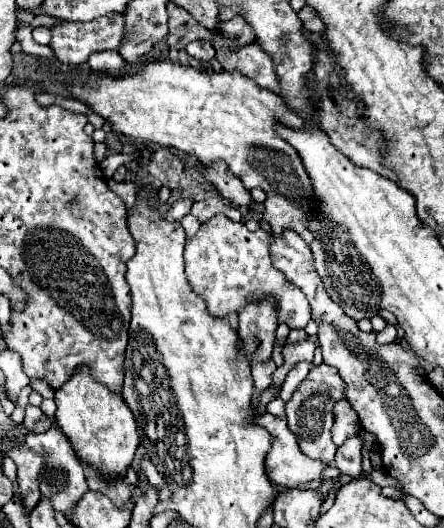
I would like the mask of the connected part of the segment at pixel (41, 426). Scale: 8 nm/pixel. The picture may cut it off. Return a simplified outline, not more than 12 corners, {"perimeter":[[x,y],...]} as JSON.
{"perimeter":[[39,406],[25,408],[23,426],[29,432],[45,432],[51,422]]}

